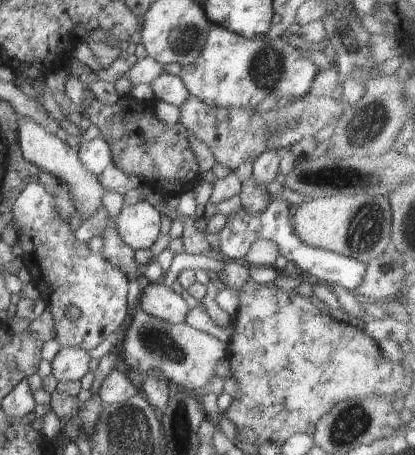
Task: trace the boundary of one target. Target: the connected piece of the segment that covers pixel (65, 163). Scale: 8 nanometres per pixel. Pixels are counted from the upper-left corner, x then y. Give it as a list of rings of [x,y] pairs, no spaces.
[[[19,114],[19,144],[23,158],[27,162],[31,162],[35,166],[42,168],[45,172],[53,174],[55,178],[61,180],[61,184],[65,182],[65,186],[71,192],[73,204],[75,204],[75,212],[81,213],[83,220],[91,218],[99,208],[103,208],[102,197],[107,192],[97,181],[97,176],[89,172],[81,160],[77,149],[65,144],[56,134],[51,134],[47,128],[43,128],[41,124],[37,124],[33,118],[22,117]]]

